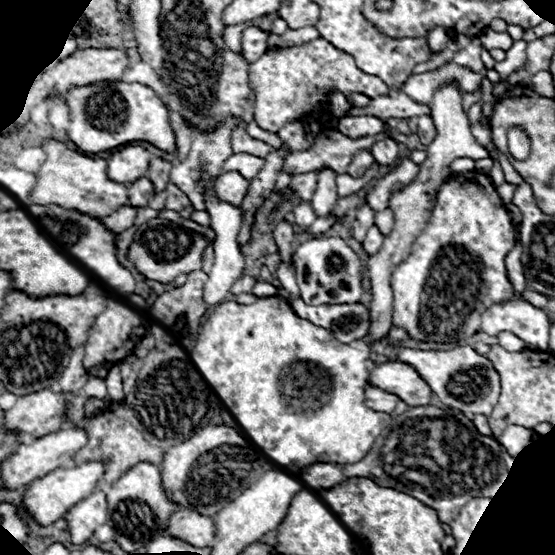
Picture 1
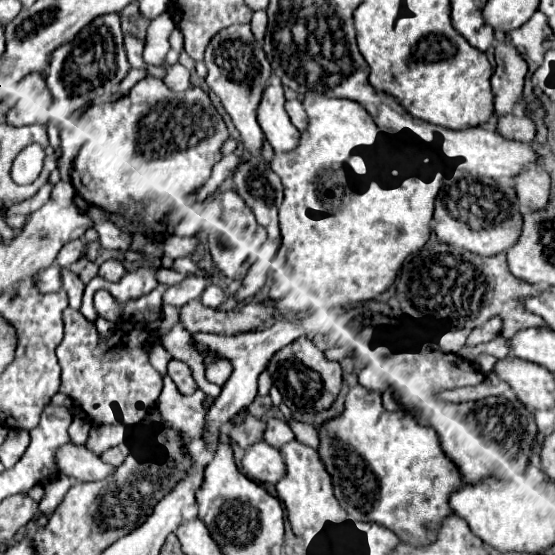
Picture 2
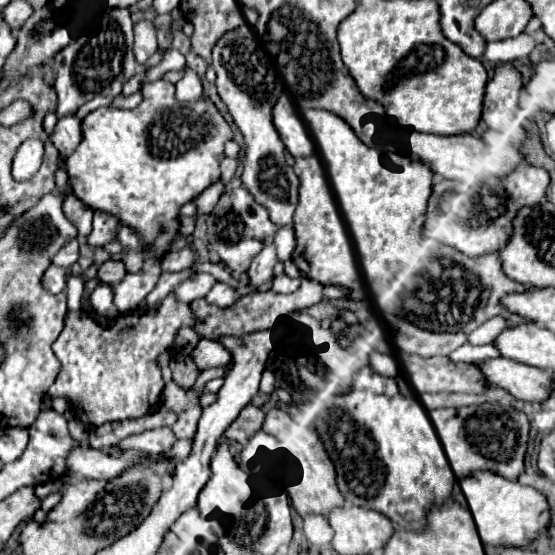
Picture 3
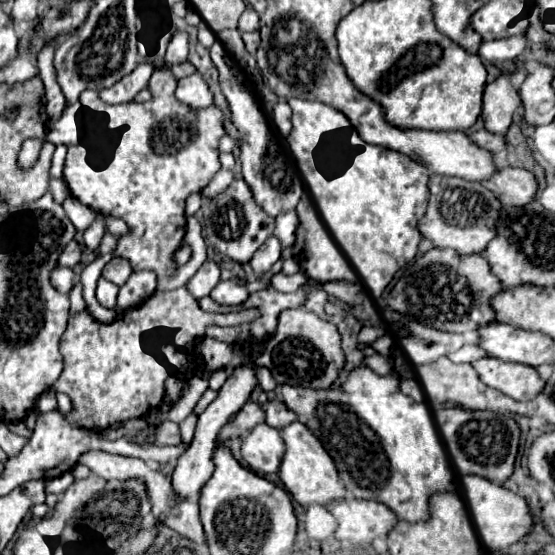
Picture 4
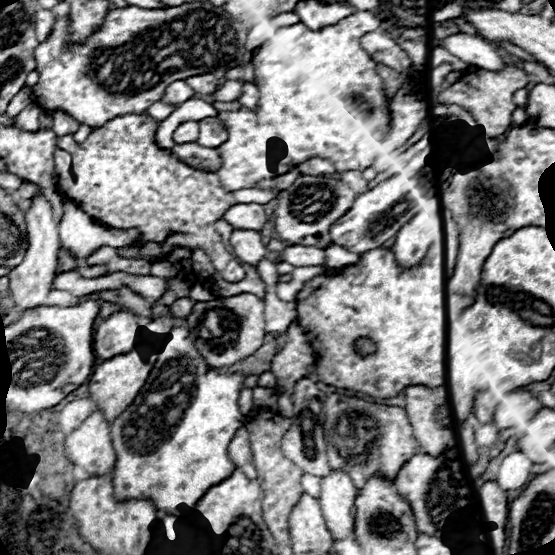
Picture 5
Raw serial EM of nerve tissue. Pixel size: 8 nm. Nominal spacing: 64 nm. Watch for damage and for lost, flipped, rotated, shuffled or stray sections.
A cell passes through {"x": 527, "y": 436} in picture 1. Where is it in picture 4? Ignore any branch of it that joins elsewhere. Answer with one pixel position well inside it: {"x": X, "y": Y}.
{"x": 250, "y": 22}

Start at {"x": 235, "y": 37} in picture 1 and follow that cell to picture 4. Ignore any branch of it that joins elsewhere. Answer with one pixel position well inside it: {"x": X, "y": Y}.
{"x": 169, "y": 435}

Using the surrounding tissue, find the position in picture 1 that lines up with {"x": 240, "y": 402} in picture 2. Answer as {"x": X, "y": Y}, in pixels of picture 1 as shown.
{"x": 194, "y": 183}

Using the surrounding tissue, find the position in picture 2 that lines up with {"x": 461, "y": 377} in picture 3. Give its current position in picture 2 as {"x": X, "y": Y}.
{"x": 465, "y": 372}

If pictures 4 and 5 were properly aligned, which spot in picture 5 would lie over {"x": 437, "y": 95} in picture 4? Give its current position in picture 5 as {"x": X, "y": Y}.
{"x": 506, "y": 344}

